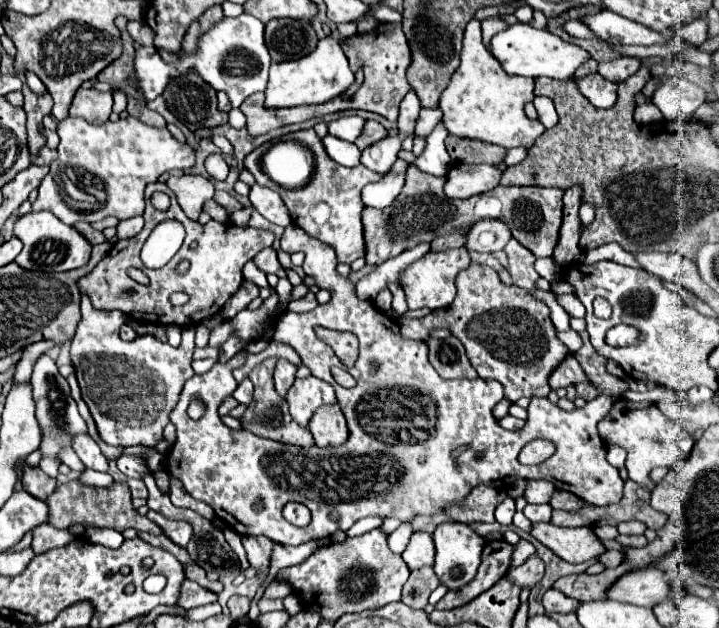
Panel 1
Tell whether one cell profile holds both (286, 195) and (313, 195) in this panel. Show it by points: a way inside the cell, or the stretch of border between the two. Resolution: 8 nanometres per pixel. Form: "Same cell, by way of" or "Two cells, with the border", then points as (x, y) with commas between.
Same cell, by way of (299, 195)

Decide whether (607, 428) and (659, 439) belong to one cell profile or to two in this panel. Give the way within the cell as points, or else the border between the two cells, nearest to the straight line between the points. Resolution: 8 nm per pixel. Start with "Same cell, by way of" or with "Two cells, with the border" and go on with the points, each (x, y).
Same cell, by way of (633, 427)

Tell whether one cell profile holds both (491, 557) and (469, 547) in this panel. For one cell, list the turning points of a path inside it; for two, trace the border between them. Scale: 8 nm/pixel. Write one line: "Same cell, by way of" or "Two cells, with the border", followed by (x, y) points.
Two cells, with the border (448, 590), (462, 589), (462, 586), (471, 582), (472, 578), (476, 576), (480, 567), (485, 542)

